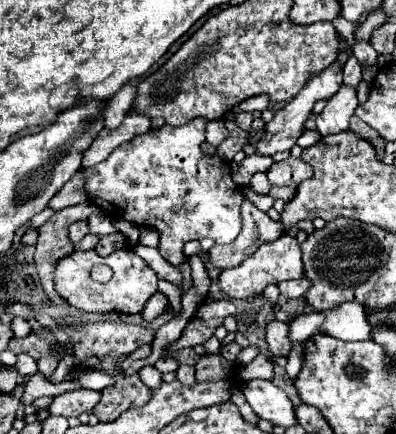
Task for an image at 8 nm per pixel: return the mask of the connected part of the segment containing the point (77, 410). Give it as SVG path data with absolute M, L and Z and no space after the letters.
M92 389L68 391L54 399L48 413L50 417L58 417L58 415L60 417L80 417L80 413L90 411L98 403L98 399L100 399L100 393Z

